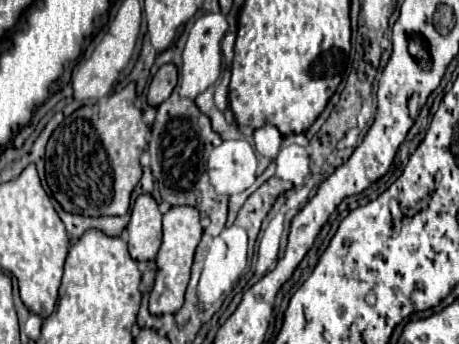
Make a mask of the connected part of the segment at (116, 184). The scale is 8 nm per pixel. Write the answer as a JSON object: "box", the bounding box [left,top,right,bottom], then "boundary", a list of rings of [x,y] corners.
{"box":[44,82,150,216],"boundary":[[[130,82],[120,92],[94,104],[84,104],[66,116],[52,132],[44,164],[46,182],[58,204],[80,216],[124,216],[130,208],[130,194],[142,178],[140,154],[148,144],[150,128],[142,122],[142,112],[134,106],[136,94]]]}

